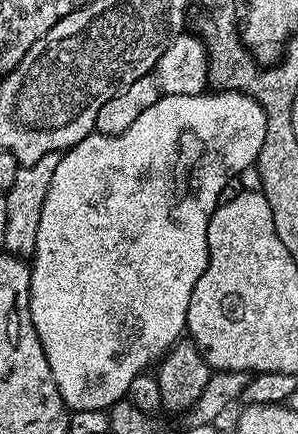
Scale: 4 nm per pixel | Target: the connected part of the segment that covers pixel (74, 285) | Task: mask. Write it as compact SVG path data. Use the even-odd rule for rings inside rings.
M222 90L219 92L195 94L194 96L163 95L157 102L150 104L150 108L146 108L146 112L142 112L142 116L138 116L138 120L134 120L134 124L130 124L130 128L126 128L126 132L122 132L118 136L106 136L105 134L98 134L95 132L87 134L77 146L73 146L72 149L63 151L63 153L60 154L58 168L54 172L54 180L50 180L50 192L46 192L46 204L42 204L42 220L38 220L38 244L36 245L36 252L30 259L32 268L32 279L30 280L30 312L34 320L34 328L38 332L38 340L46 352L46 360L50 364L50 372L54 372L54 384L58 384L58 392L62 396L62 400L69 411L101 410L101 412L104 412L111 408L114 403L125 401L131 382L134 381L139 374L145 373L145 370L148 368L148 361L150 361L152 357L155 359L161 352L167 351L168 347L173 346L181 335L185 333L188 324L188 309L190 308L192 293L194 292L194 284L198 284L198 276L202 276L202 272L208 263L208 225L212 219L212 214L225 197L224 189L226 189L231 182L239 179L242 168L246 168L255 163L256 157L262 152L262 140L266 140L266 112L262 112L260 105L250 96L239 94L238 92L230 92L229 90Z

